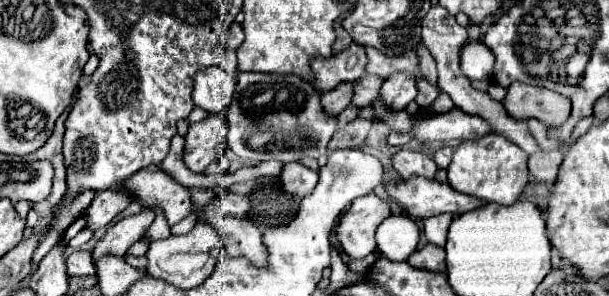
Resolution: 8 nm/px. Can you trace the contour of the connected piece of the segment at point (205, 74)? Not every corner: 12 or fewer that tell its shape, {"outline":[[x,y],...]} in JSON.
{"outline":[[220,67],[194,75],[192,99],[208,113],[226,113],[236,79]]}

